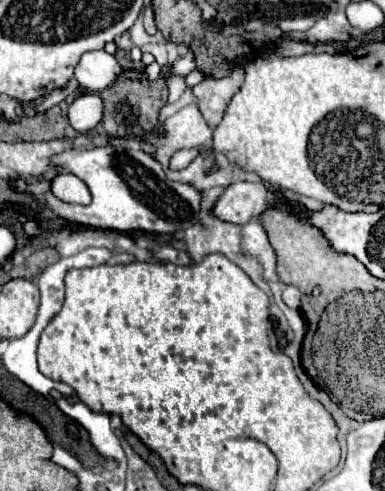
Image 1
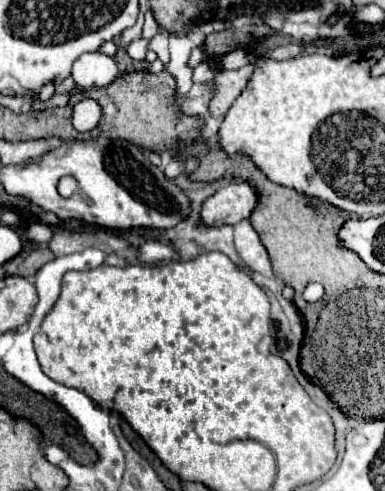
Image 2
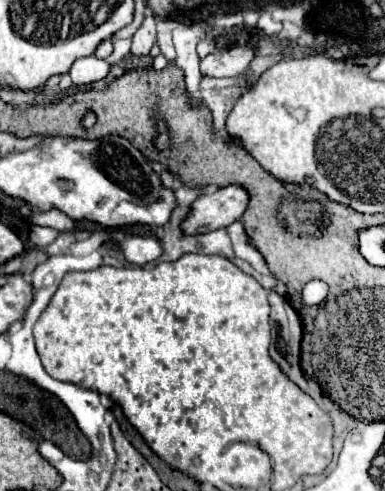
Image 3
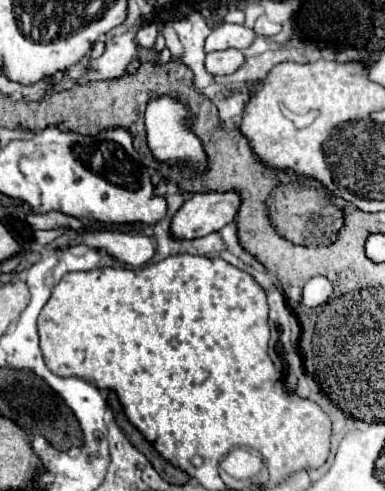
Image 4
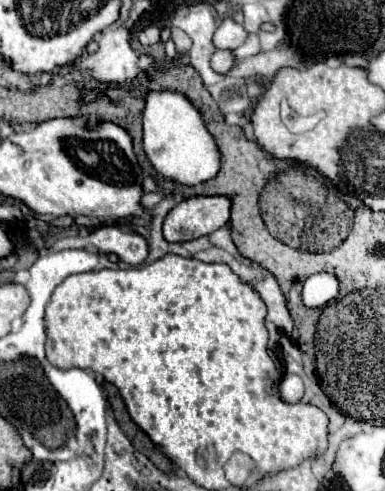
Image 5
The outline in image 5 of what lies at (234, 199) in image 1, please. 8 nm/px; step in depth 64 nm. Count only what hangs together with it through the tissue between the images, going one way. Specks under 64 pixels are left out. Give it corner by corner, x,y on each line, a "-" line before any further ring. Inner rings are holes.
194,196
176,204
162,224
168,242
186,242
208,236
230,220
230,200
224,196

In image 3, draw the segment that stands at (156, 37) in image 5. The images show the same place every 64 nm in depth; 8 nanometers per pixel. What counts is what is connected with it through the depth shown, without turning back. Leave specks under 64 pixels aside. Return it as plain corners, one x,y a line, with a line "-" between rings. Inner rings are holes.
146,16
138,32
134,34
134,44
132,44
132,54
134,56
144,56
150,52
152,44
156,42
156,22
152,16

